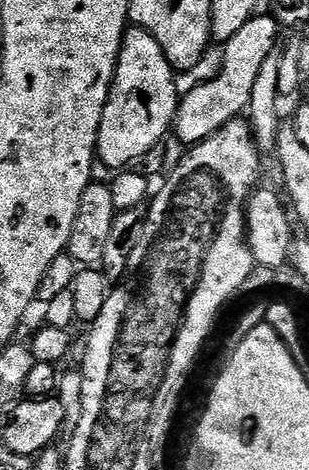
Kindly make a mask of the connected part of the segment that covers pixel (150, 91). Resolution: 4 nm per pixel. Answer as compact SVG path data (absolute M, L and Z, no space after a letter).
M131 26L122 39L114 83L110 86L110 96L100 117L96 155L101 166L103 163L113 169L129 168L171 134L179 101L175 74L154 34L142 27Z

